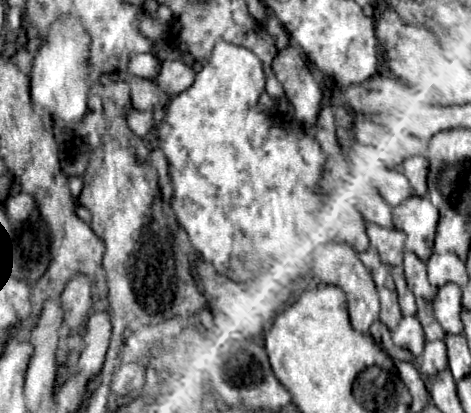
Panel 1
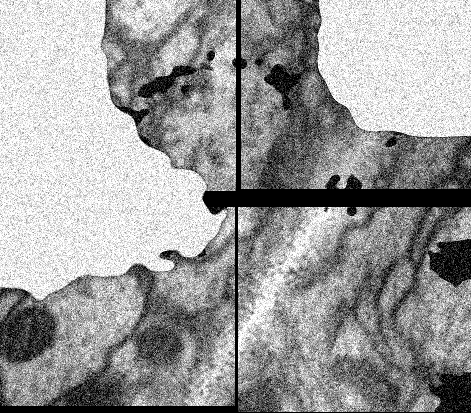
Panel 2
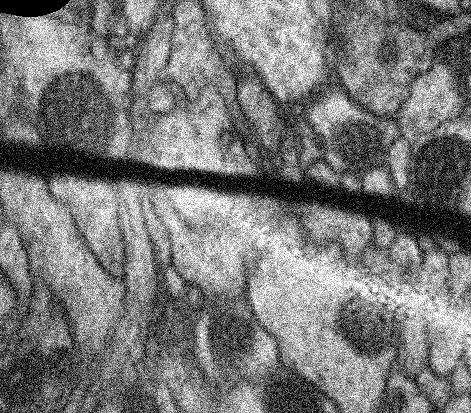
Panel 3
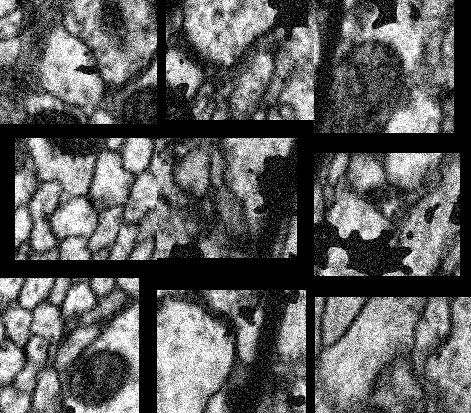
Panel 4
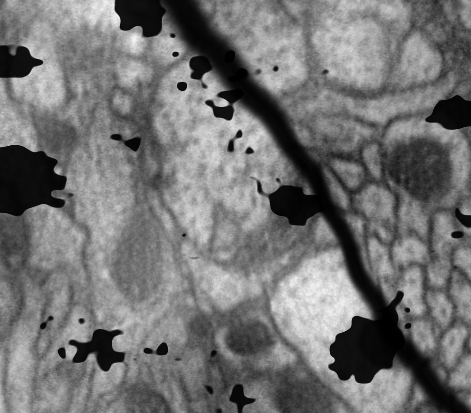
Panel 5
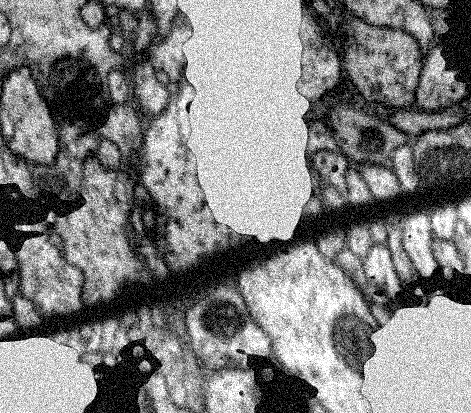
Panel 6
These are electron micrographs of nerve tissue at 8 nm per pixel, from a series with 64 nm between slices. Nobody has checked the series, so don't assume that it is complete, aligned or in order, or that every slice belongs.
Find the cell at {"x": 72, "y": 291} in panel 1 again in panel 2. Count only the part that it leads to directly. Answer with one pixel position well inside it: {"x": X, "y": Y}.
{"x": 366, "y": 312}

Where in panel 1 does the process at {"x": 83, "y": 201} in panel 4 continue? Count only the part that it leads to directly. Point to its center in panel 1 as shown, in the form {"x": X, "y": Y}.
{"x": 446, "y": 269}

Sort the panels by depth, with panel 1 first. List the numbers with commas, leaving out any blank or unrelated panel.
1, 5, 6, 2, 3, 4

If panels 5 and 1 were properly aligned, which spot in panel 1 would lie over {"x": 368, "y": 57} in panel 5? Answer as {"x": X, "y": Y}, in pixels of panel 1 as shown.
{"x": 430, "y": 58}

